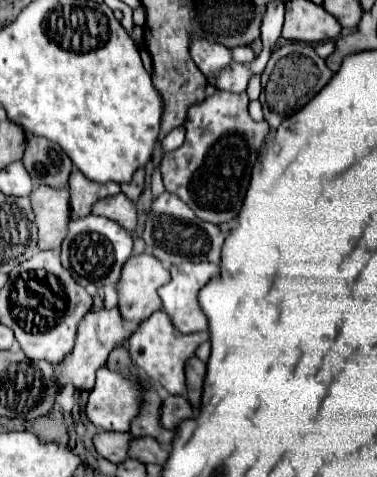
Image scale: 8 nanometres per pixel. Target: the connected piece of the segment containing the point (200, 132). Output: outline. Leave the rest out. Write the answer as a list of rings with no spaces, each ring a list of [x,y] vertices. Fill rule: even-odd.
[[[217,90],[201,104],[193,104],[183,124],[187,132],[183,146],[165,154],[161,160],[165,188],[175,192],[201,220],[211,224],[233,222],[237,218],[249,186],[251,168],[269,132],[265,120],[255,122],[249,116],[247,104],[249,98],[245,92],[233,94],[225,90]]]

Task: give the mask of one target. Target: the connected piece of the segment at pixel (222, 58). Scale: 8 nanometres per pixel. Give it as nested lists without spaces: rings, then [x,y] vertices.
[[[199,36],[191,38],[191,58],[195,60],[197,68],[209,76],[215,74],[217,70],[221,70],[223,66],[227,66],[231,62],[231,54],[229,48],[221,46],[221,44],[211,44]]]

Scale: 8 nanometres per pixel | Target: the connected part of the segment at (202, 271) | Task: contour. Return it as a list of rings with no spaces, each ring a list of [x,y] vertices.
[[[181,262],[173,268],[169,268],[171,272],[171,280],[169,284],[165,284],[161,290],[159,290],[159,298],[163,302],[161,310],[171,318],[171,324],[175,324],[175,328],[183,334],[191,334],[191,332],[201,332],[201,330],[207,330],[207,318],[205,314],[201,312],[199,308],[199,302],[197,302],[197,294],[199,290],[213,278],[219,274],[219,268],[215,264],[209,264],[209,262],[199,262],[199,264],[193,264],[193,262]]]

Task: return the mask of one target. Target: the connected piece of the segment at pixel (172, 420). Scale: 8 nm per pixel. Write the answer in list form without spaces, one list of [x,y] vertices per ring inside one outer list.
[[[165,396],[161,406],[161,424],[167,430],[175,430],[185,418],[193,418],[193,410],[185,396]]]

